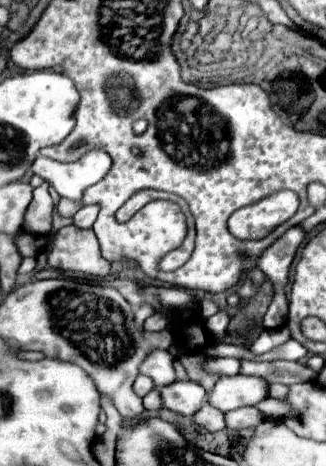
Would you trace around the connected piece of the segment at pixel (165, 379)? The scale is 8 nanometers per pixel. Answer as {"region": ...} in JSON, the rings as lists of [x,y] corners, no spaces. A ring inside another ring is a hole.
{"region":[[[152,350],[142,366],[140,366],[140,374],[146,374],[150,376],[156,386],[164,386],[164,384],[170,384],[176,380],[176,374],[174,374],[174,368],[172,368],[172,356],[164,350]]]}

